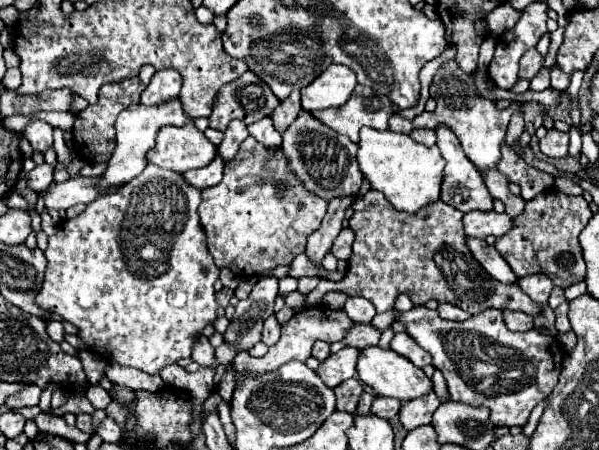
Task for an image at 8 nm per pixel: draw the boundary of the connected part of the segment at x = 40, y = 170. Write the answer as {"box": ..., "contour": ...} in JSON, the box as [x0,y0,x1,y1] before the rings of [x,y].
{"box":[27,163,53,193],"contour":[[[41,163],[27,175],[27,187],[31,187],[37,193],[47,189],[51,183],[53,183],[53,165]]]}

